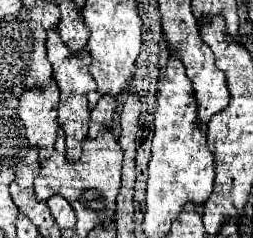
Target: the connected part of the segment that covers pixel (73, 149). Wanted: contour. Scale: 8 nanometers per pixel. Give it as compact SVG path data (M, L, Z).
M57 27L49 29L47 33L47 57L53 65L53 79L57 79L59 83L59 91L61 91L61 101L59 101L59 125L65 131L65 145L67 145L67 159L69 161L77 161L81 155L81 143L87 137L87 129L89 129L89 105L87 105L87 93L95 89L95 81L93 75L89 73L89 61L91 55L87 49L81 51L73 51L67 49L67 45L61 41L61 35L57 31Z

